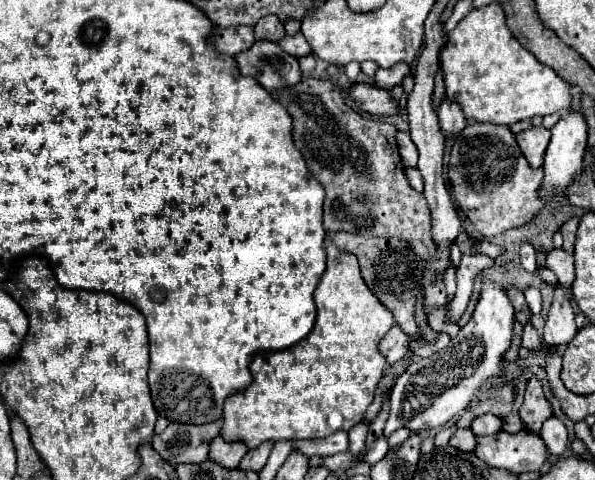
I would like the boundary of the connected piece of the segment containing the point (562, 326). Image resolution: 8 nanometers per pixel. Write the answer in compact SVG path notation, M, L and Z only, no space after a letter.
M562 285L554 289L554 301L548 311L548 319L544 325L544 339L548 345L560 347L568 345L574 335L578 333L578 327L574 323L574 309L570 305L570 291Z

